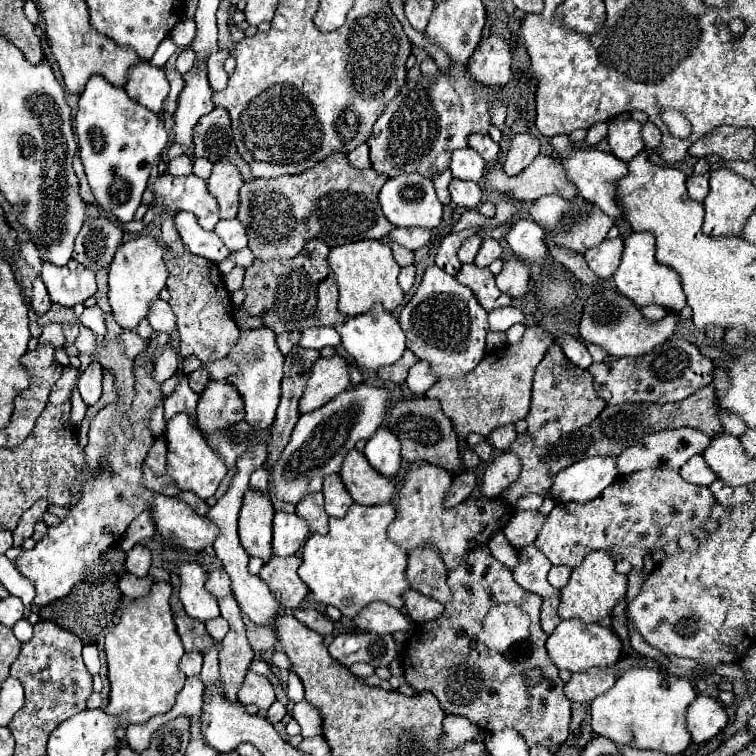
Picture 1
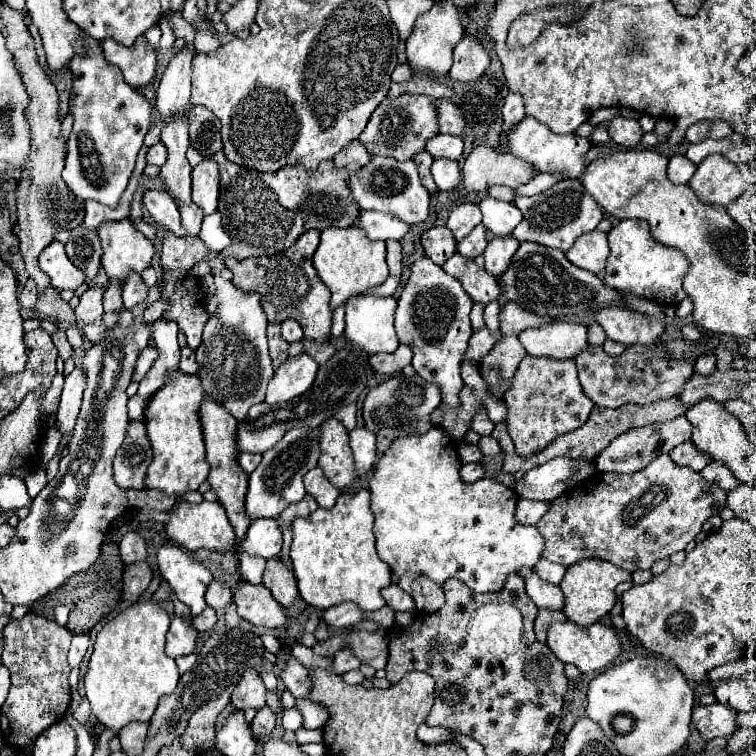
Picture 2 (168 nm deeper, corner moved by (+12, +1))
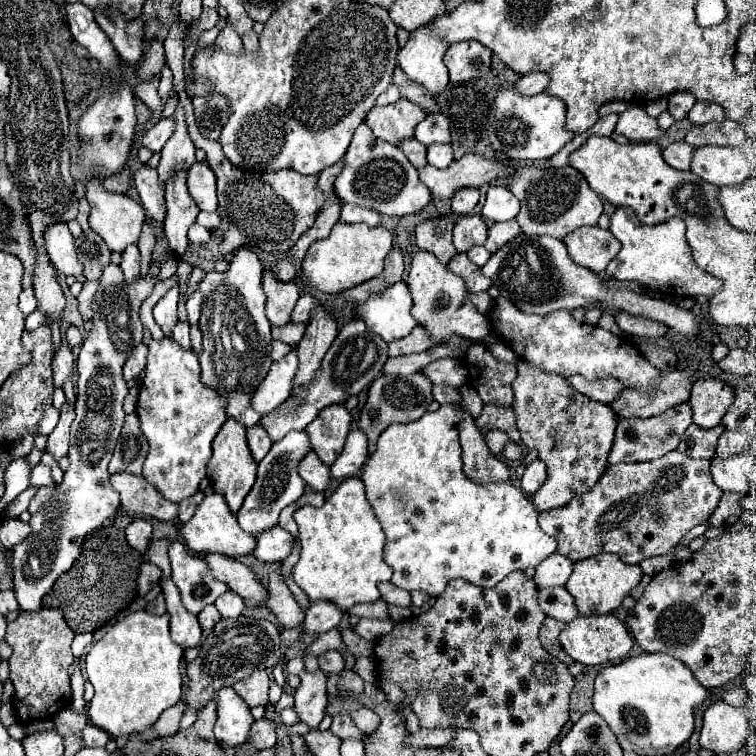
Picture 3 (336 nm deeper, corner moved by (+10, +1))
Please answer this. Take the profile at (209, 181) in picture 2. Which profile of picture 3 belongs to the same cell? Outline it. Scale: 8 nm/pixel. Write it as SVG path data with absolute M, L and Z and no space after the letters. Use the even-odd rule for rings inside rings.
M196 162L188 172L188 192L196 206L206 212L214 212L216 200L216 176L206 162Z

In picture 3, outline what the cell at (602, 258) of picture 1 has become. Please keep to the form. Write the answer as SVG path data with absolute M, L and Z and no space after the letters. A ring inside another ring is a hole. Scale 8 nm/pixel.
M582 226L576 232L570 232L564 242L570 258L596 274L602 272L620 250L620 242L614 234L600 226Z

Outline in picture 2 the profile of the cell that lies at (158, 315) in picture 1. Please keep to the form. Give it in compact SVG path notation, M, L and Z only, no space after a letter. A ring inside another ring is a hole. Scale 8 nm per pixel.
M130 276L130 280L126 280L126 286L122 288L122 298L124 298L124 308L132 310L138 304L144 304L148 298L148 286L144 284L144 280L140 276Z

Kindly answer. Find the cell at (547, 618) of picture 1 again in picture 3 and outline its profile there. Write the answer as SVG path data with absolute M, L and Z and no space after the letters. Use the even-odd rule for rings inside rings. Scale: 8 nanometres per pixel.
M546 618L544 624L542 624L542 628L540 628L540 642L542 642L542 646L544 646L550 654L554 654L560 662L564 662L566 666L570 666L574 660L562 650L560 642L558 642L558 634L560 634L562 628L564 628L562 622L558 622L558 620L554 620L554 618Z

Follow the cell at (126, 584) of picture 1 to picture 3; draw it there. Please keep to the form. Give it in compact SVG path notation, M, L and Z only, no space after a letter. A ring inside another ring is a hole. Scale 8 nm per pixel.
M144 562L140 568L140 576L138 576L138 594L146 596L154 584L158 584L162 578L162 572L158 566L154 566L152 562Z

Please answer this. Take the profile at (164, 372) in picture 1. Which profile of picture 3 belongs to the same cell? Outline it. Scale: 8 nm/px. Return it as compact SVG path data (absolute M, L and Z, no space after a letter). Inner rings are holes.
M138 344L124 364L124 380L136 378L146 366L146 344Z

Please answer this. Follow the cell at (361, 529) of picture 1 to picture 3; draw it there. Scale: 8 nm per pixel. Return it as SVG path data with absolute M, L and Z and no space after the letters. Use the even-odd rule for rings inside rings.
M346 478L324 502L324 506L302 506L294 512L300 528L300 558L292 570L294 582L308 594L312 602L334 602L342 612L360 602L380 598L378 582L392 578L392 568L382 558L384 532L372 506L364 496L360 478Z

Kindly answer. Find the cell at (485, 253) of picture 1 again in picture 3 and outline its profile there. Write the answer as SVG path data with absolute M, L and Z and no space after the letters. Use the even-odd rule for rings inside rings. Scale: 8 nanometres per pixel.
M462 216L454 224L454 246L458 252L468 252L472 246L480 246L486 240L486 222L480 216Z

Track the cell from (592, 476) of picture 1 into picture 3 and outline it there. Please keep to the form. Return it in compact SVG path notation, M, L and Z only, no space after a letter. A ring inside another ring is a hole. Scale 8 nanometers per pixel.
M536 458L534 462L530 462L530 464L526 466L524 476L522 476L520 482L524 482L524 492L526 492L528 496L532 496L532 494L542 486L544 480L546 480L546 466L544 466L542 460Z

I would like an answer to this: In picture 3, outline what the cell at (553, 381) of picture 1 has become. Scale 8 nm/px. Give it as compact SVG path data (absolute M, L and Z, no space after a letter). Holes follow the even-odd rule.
M524 360L518 362L518 378L512 388L516 394L514 414L522 442L529 451L538 452L548 472L546 482L532 496L532 504L536 504L540 512L566 506L572 498L588 492L608 468L608 452L618 418L606 404L576 392L566 378L542 372Z

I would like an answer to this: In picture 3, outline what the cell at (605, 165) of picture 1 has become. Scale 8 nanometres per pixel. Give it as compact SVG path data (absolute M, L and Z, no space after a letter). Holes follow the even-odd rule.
M514 82L500 84L494 98L492 120L494 122L488 126L488 138L492 148L514 162L552 158L574 136L564 128L566 106L558 96L550 96L548 92L540 92L536 96L522 96L516 92Z

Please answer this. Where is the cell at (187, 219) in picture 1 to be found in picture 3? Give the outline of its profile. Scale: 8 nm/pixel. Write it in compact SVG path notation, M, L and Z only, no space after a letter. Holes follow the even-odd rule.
M144 164L138 172L134 172L134 186L148 216L154 220L158 220L158 216L164 216L166 206L162 204L162 188L158 188L156 168Z

